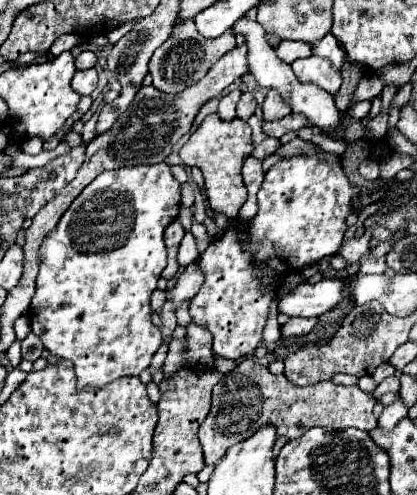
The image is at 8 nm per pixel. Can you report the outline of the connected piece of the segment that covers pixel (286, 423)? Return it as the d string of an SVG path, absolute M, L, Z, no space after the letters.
M244 358L236 370L232 370L230 374L224 374L224 378L214 386L212 390L212 408L210 414L206 416L206 420L200 426L200 444L204 450L204 462L206 464L216 464L230 446L250 438L258 428L266 426L266 424L274 424L278 428L278 438L300 438L306 430L314 428L314 426L328 426L334 430L344 430L344 428L358 428L358 430L374 430L376 428L376 418L372 414L376 400L372 398L372 394L362 392L358 386L336 386L332 382L318 382L314 386L292 386L286 376L274 376L268 368Z

